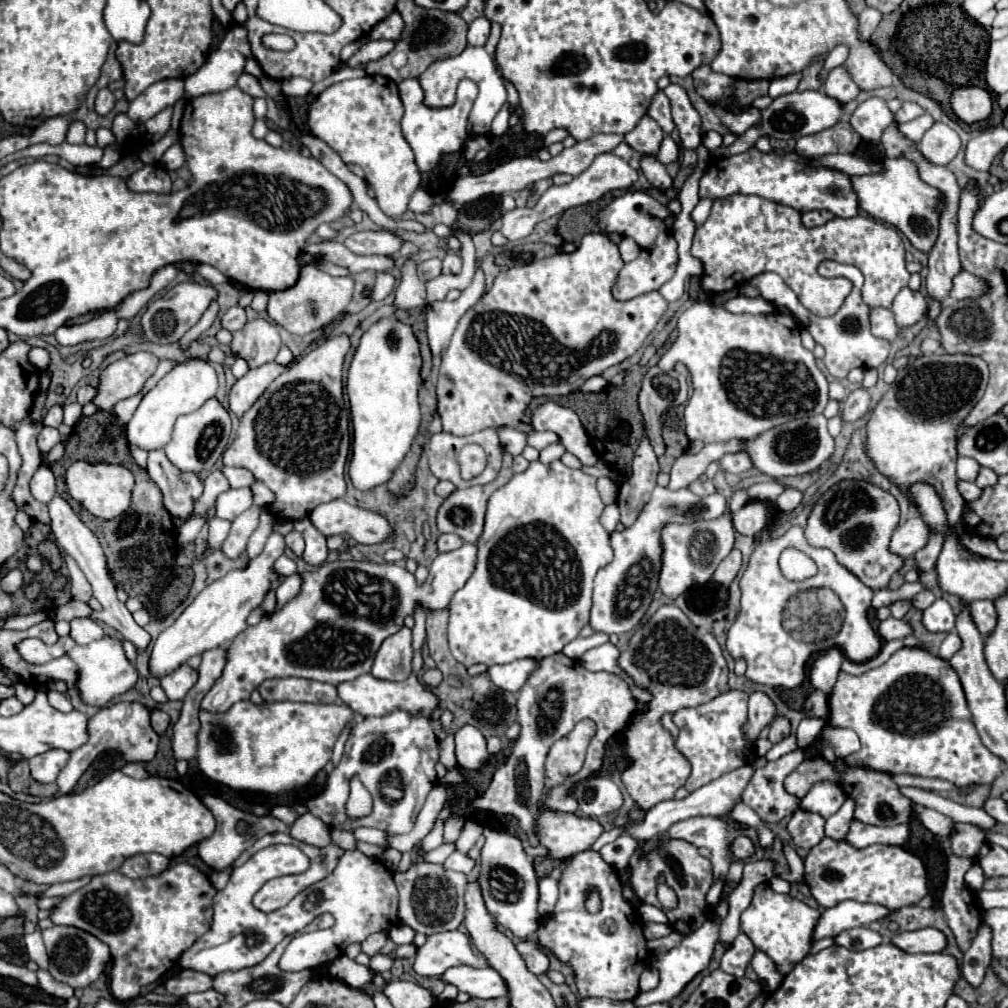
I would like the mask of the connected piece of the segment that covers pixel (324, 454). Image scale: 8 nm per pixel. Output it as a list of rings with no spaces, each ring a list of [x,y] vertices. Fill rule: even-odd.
[[[346,334],[336,336],[334,340],[316,346],[310,354],[306,354],[298,364],[280,374],[270,388],[252,404],[252,408],[240,418],[240,426],[236,430],[236,438],[224,452],[226,466],[240,466],[254,474],[256,480],[262,480],[276,496],[276,500],[268,506],[270,514],[284,522],[296,522],[308,516],[312,508],[318,504],[342,498],[346,492],[344,482],[344,464],[349,456],[351,435],[348,434],[348,416],[338,416],[344,410],[342,398],[342,364],[344,356],[350,350],[350,340]]]

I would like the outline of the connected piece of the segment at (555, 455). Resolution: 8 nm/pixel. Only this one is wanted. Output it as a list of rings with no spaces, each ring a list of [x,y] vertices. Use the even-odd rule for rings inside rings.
[[[556,442],[556,444],[550,444],[550,446],[546,446],[542,452],[540,452],[540,462],[544,462],[544,464],[550,464],[550,462],[554,462],[554,460],[558,460],[562,454],[564,454],[566,450],[564,450],[564,446],[560,444],[560,442]]]

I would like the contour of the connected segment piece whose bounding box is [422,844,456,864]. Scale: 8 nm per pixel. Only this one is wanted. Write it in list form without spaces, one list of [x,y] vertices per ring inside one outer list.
[[[442,844],[440,848],[424,854],[422,860],[424,860],[424,862],[430,862],[430,864],[442,864],[442,862],[448,858],[448,854],[452,854],[454,850],[456,850],[456,848],[454,848],[452,844]]]

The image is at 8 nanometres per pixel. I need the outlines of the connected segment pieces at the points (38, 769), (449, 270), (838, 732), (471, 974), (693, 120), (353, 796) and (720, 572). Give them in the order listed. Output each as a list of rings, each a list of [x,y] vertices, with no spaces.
[[[48,750],[44,754],[38,754],[28,760],[30,774],[40,784],[54,782],[58,778],[60,770],[64,768],[64,764],[68,762],[68,758],[70,758],[70,754],[66,750]]]
[[[448,254],[444,258],[442,274],[458,274],[460,272],[460,266],[462,266],[462,258],[460,256],[454,256],[454,254]]]
[[[830,724],[822,730],[822,744],[832,744],[836,756],[840,756],[840,758],[860,750],[860,740],[858,740],[854,730],[850,730],[850,728],[834,728]]]
[[[456,966],[446,970],[442,976],[444,982],[458,986],[460,992],[468,992],[474,998],[508,998],[508,986],[504,978],[490,966],[484,968],[470,968],[470,966]]]
[[[670,84],[668,88],[664,88],[664,94],[672,104],[672,118],[680,132],[682,146],[688,150],[696,150],[702,142],[702,126],[700,126],[698,112],[688,100],[688,94],[678,84]]]
[[[358,778],[350,780],[350,798],[346,804],[346,810],[350,814],[350,818],[360,818],[370,814],[372,810],[372,796],[370,792],[362,786],[362,782]]]
[[[732,550],[720,564],[718,564],[718,568],[716,568],[716,572],[714,572],[714,580],[716,582],[722,582],[722,584],[730,584],[734,578],[736,578],[736,574],[738,574],[738,570],[740,570],[740,564],[742,564],[742,556],[740,556],[740,550]]]

